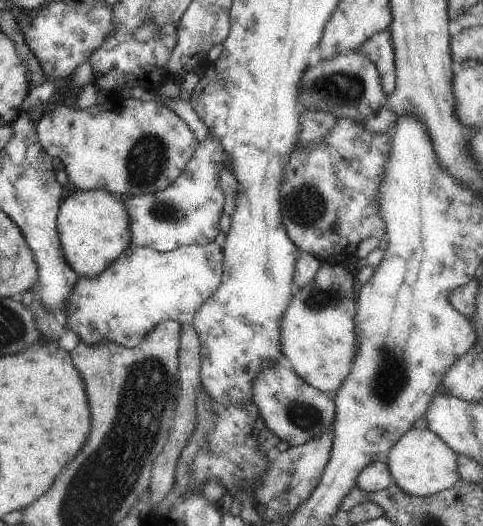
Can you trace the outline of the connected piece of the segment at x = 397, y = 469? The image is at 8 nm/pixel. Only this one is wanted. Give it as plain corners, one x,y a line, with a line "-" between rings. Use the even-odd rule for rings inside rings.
410,428
385,455
391,482
405,494
428,497
452,487
460,476
457,472
456,454
429,429

